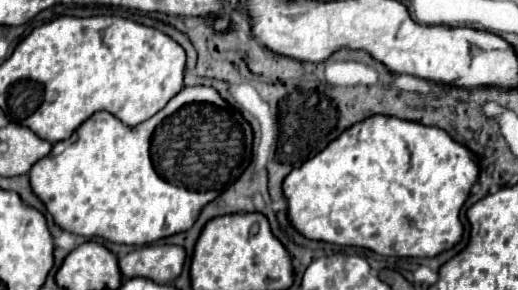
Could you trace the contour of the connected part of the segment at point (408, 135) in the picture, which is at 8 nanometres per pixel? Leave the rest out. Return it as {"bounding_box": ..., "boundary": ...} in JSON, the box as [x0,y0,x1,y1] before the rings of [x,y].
{"bounding_box":[283,116,479,258],"boundary":[[[369,116],[365,122],[347,128],[313,160],[295,168],[285,178],[283,192],[289,218],[305,238],[339,246],[361,246],[381,256],[433,258],[461,242],[465,230],[459,218],[461,208],[479,172],[473,152],[455,142],[445,130],[393,116]]]}

